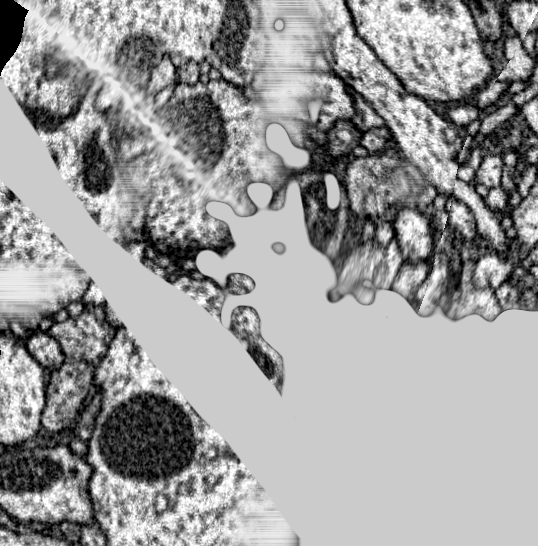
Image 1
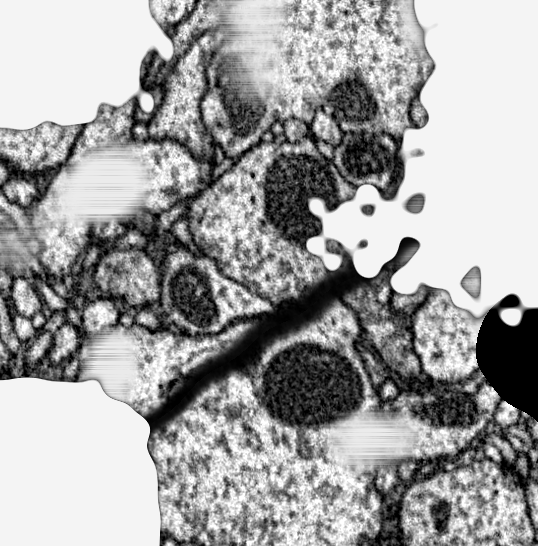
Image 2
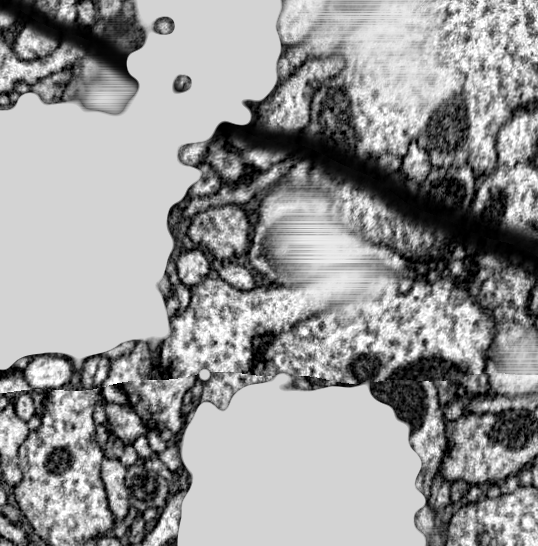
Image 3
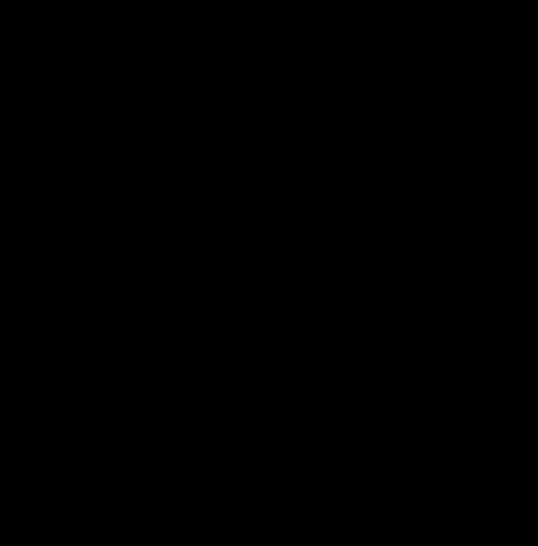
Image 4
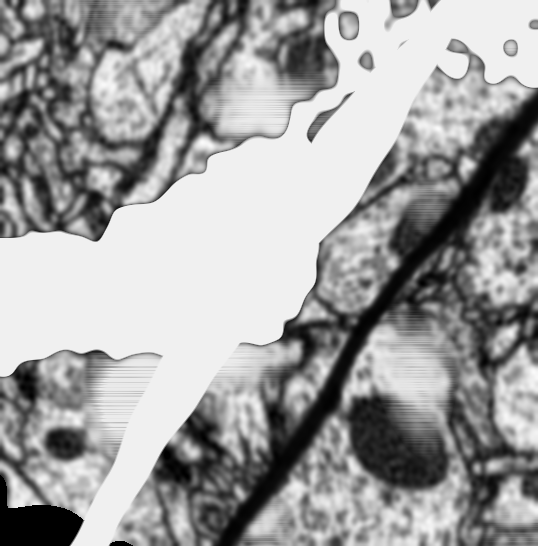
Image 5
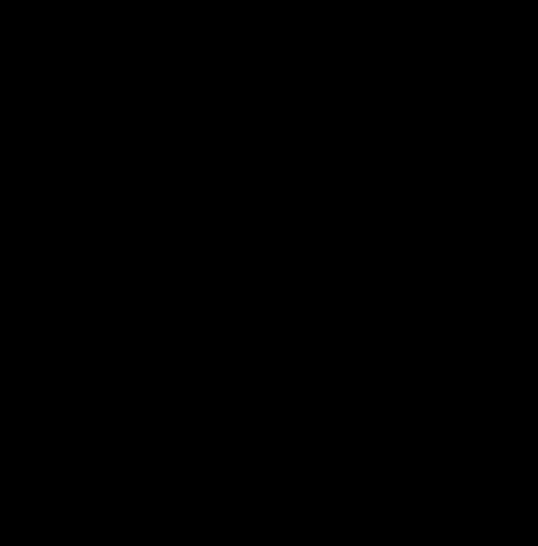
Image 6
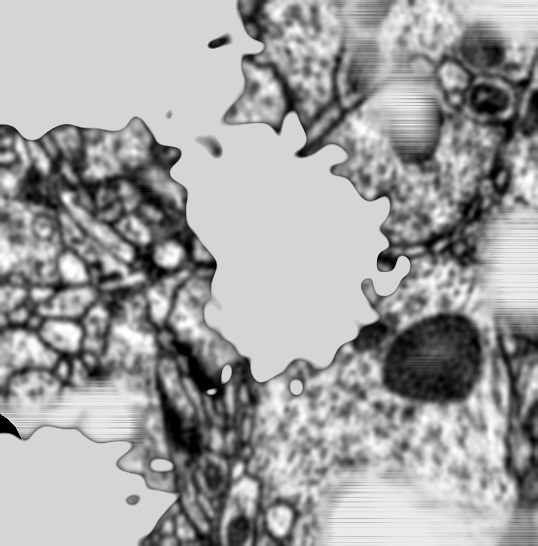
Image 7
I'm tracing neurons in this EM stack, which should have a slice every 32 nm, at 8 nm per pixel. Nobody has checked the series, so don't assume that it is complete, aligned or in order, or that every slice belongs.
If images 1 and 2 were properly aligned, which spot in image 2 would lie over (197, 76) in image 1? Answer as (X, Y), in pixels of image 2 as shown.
(285, 136)

